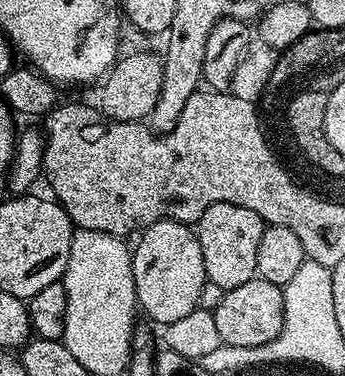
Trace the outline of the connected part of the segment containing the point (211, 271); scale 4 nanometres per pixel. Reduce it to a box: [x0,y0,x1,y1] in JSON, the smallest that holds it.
[196,202,266,292]

